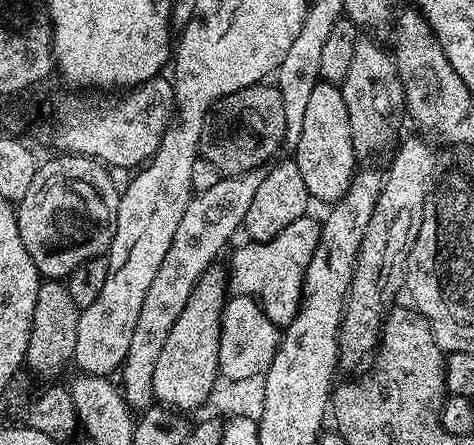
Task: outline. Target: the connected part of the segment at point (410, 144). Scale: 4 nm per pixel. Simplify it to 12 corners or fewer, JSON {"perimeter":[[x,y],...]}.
{"perimeter":[[392,151],[351,280],[339,362],[381,341],[405,284],[438,155]]}

